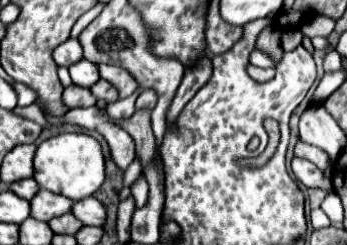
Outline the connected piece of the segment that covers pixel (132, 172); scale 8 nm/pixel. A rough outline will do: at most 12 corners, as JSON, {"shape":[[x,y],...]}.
{"shape":[[141,160],[125,170],[125,186],[131,186],[141,174]]}

